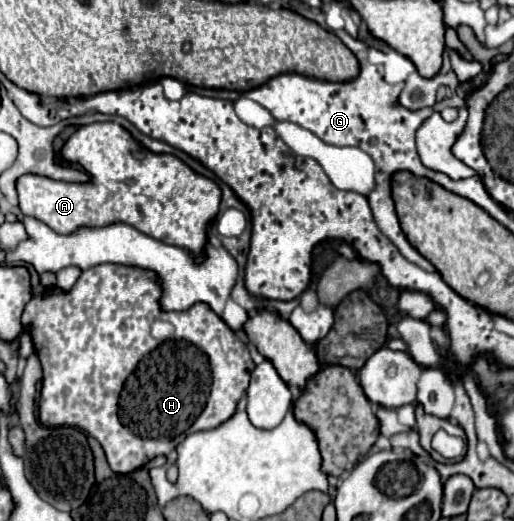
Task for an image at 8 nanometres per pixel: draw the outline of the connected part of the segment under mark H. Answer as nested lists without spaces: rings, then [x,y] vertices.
[[[101,264],[91,270],[85,270],[71,292],[63,294],[57,288],[47,290],[45,294],[35,296],[23,310],[21,322],[31,326],[31,336],[35,342],[37,356],[43,366],[43,388],[41,388],[41,402],[39,402],[39,420],[45,426],[75,426],[85,432],[89,432],[105,450],[107,462],[113,472],[117,474],[129,474],[155,456],[167,456],[179,442],[183,442],[189,434],[199,432],[199,430],[211,430],[217,428],[219,424],[227,422],[233,414],[237,404],[241,402],[241,396],[245,394],[249,386],[251,372],[255,368],[249,348],[237,338],[237,334],[215,314],[207,304],[195,304],[185,312],[163,312],[159,310],[159,296],[161,288],[155,282],[153,272],[139,270],[139,268],[129,268],[129,266],[119,266],[119,264]]]

